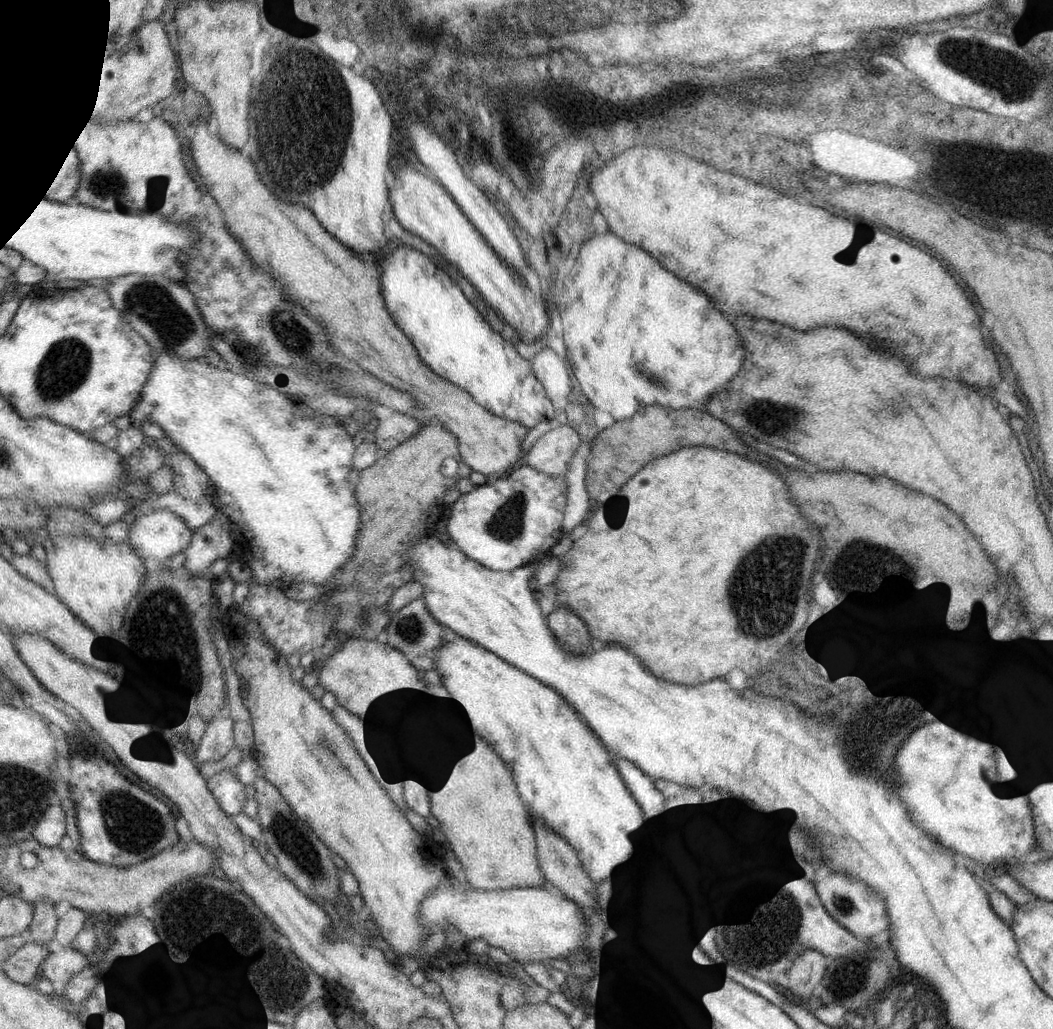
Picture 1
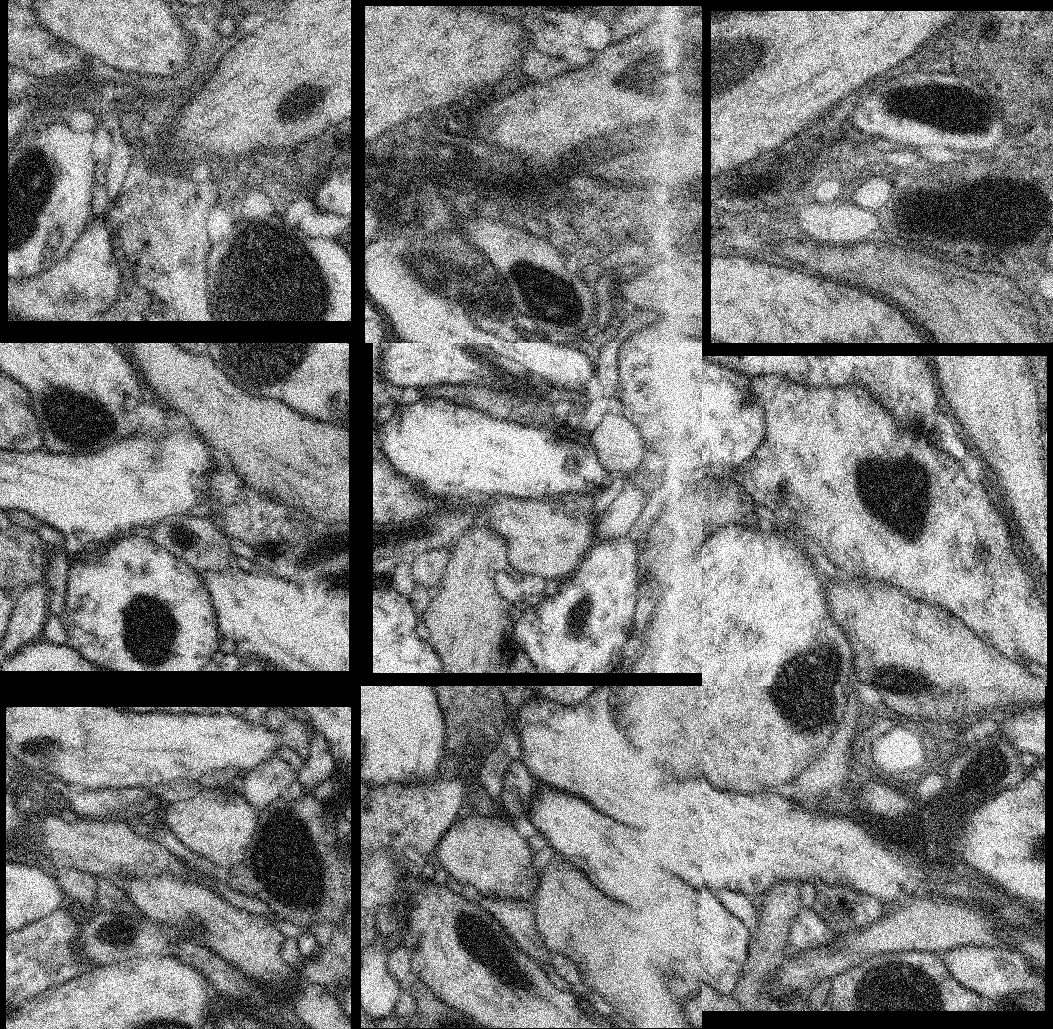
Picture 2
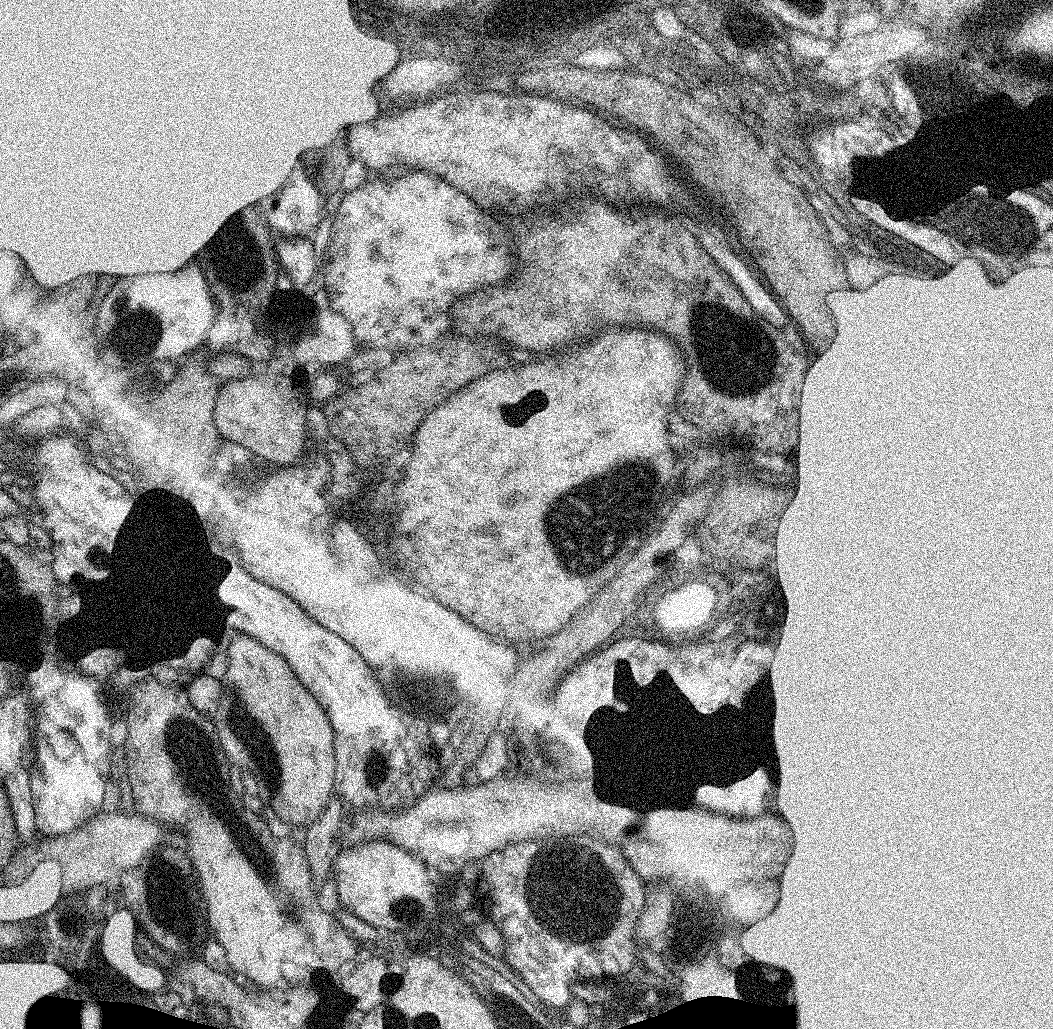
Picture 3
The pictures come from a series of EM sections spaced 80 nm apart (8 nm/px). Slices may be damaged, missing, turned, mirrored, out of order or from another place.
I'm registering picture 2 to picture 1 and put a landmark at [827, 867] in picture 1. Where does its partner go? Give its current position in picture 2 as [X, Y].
[951, 942]

